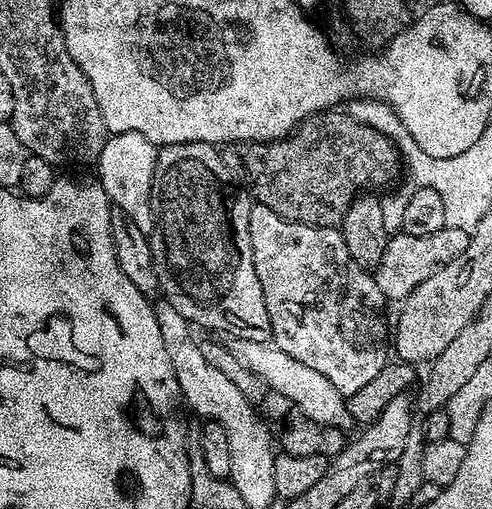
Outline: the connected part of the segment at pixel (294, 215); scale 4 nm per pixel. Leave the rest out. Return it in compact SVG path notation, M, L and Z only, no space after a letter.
M329 109L309 115L291 135L285 135L282 139L272 139L269 143L244 141L239 144L240 163L248 174L247 186L255 202L274 209L274 213L291 223L339 228L346 217L346 209L350 209L358 193L388 187L400 173L402 175L401 154L392 139L360 123L347 110L340 110Z

